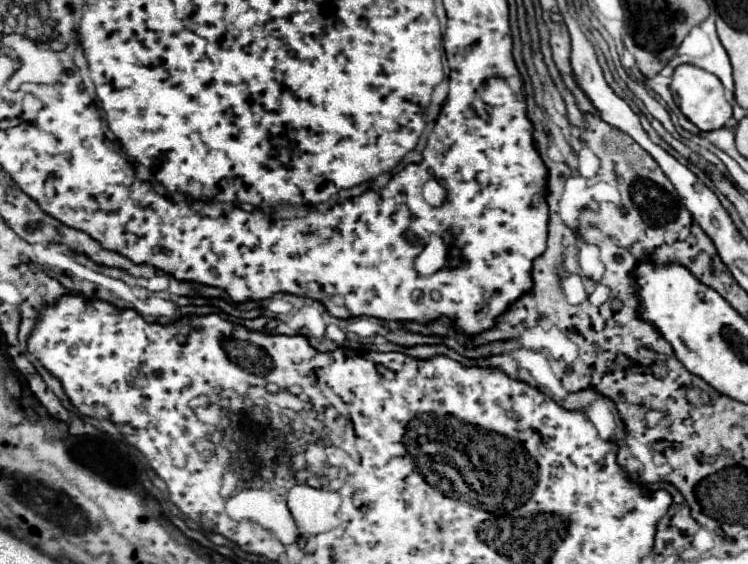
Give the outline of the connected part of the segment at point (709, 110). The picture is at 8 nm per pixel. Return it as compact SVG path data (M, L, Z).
M694 65L676 67L676 71L672 75L670 91L672 91L674 101L680 107L680 111L704 133L724 127L726 121L732 117L732 105L726 101L724 87L722 87L720 79L700 67L694 67Z

